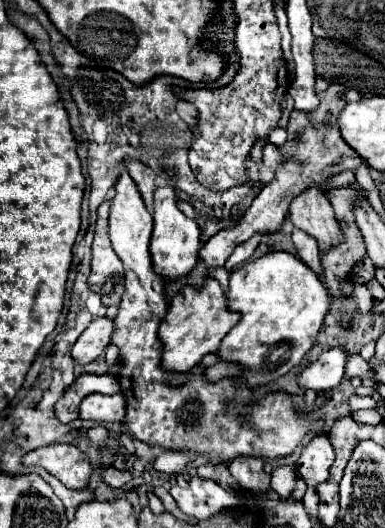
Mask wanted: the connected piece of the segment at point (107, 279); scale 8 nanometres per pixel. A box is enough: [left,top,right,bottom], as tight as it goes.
[89,200,123,306]

